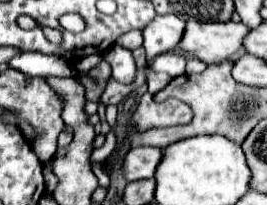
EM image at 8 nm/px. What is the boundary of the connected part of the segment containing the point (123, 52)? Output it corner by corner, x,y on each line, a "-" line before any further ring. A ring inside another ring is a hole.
114,44
110,50
106,50
104,60
112,66
112,78
122,84
132,84
136,78
136,62
130,54
130,50

